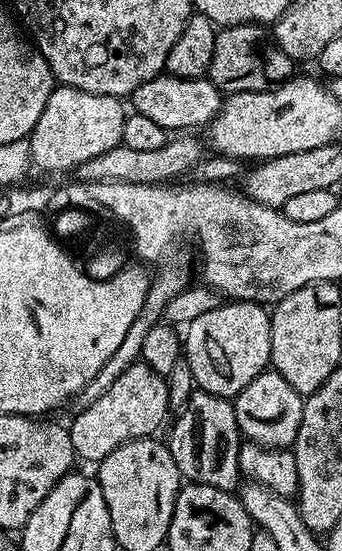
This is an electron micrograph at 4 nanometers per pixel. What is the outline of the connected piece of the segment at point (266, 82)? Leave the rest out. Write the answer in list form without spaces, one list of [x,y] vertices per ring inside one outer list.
[[[263,24],[229,25],[221,28],[214,43],[214,59],[210,59],[207,78],[220,88],[221,94],[246,91],[270,91],[285,85],[293,76],[294,62],[272,40]]]

